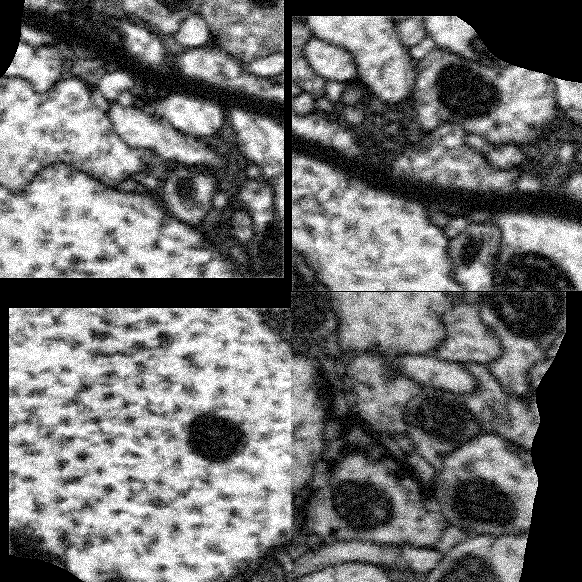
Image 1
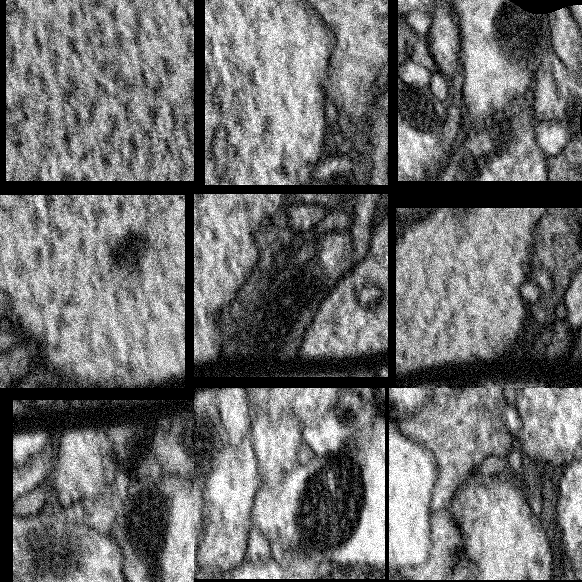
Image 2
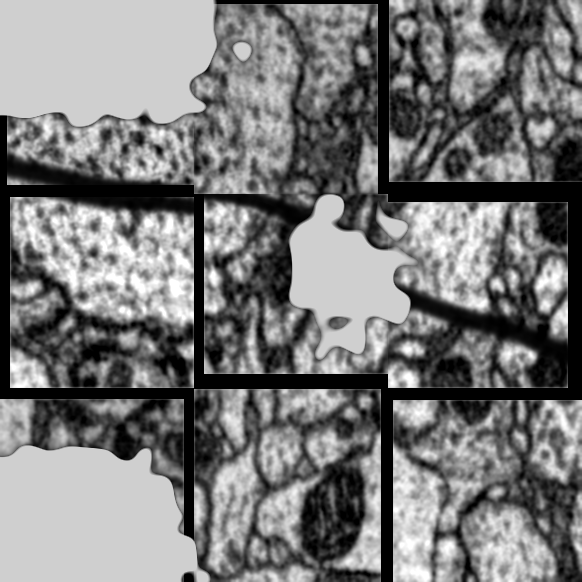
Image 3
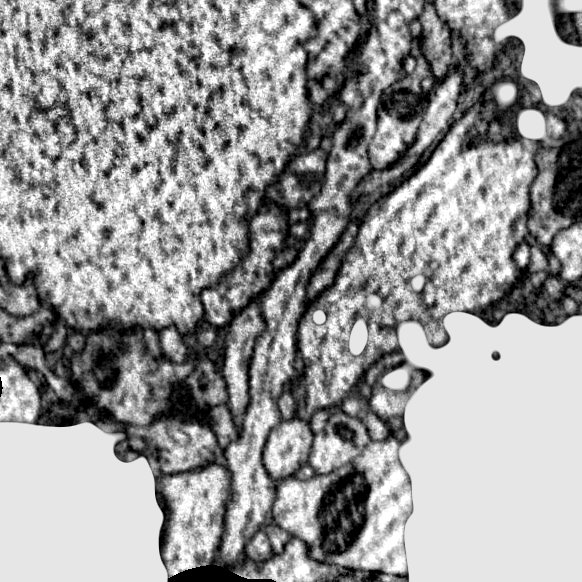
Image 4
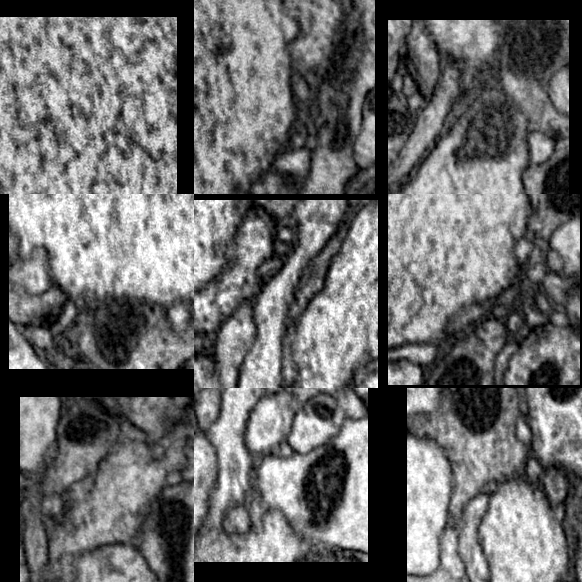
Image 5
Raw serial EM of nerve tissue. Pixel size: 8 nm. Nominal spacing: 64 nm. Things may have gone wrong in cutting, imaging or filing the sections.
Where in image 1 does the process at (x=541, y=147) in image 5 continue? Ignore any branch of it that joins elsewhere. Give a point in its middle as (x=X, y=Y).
(x=195, y=32)

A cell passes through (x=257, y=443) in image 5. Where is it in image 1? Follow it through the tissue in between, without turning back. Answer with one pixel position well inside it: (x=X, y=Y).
(x=467, y=339)

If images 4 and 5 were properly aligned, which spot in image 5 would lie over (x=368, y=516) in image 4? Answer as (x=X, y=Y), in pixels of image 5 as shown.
(x=348, y=496)

